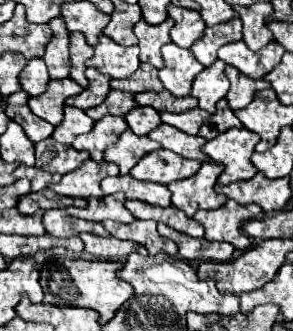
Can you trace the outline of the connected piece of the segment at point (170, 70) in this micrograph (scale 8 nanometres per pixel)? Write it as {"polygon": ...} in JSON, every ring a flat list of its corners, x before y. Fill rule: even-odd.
{"polygon":[[175,43,163,45,163,69,159,71,159,79,163,81,165,89,173,95,185,97,191,91,193,79,197,73,201,73,205,67,195,59,191,49,181,49]]}

